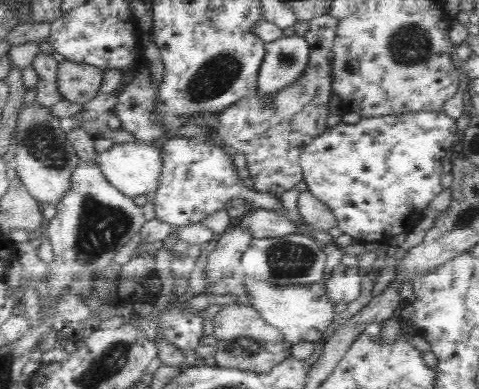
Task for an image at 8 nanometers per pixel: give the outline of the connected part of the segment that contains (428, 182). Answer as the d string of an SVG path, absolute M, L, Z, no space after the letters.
M420 110L417 112L409 112L409 114L387 114L387 116L361 117L356 124L339 123L338 125L326 128L325 132L319 134L309 146L301 153L300 163L302 168L302 178L307 183L309 191L315 197L321 199L337 217L338 227L343 230L345 234L349 234L357 241L365 240L365 242L376 242L378 240L386 239L387 237L399 236L399 234L406 234L417 221L424 216L423 209L429 202L441 192L443 182L441 181L441 174L443 174L443 164L441 160L449 154L451 146L455 140L454 135L457 132L457 119L449 116L443 111L439 110Z

